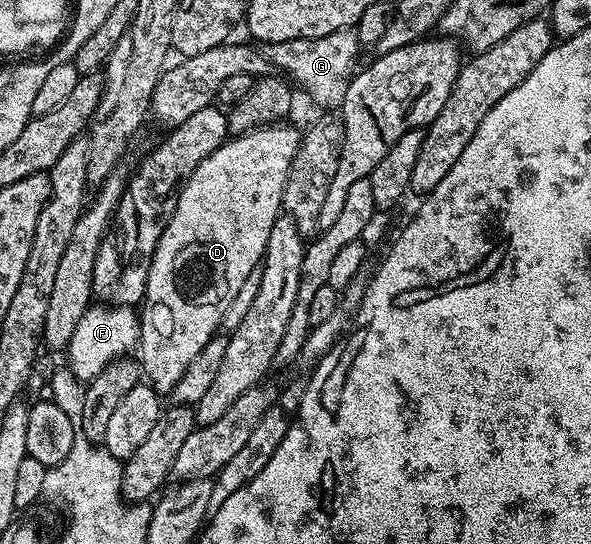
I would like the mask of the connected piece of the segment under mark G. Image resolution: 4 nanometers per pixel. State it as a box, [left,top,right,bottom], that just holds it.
[270,28,360,110]

